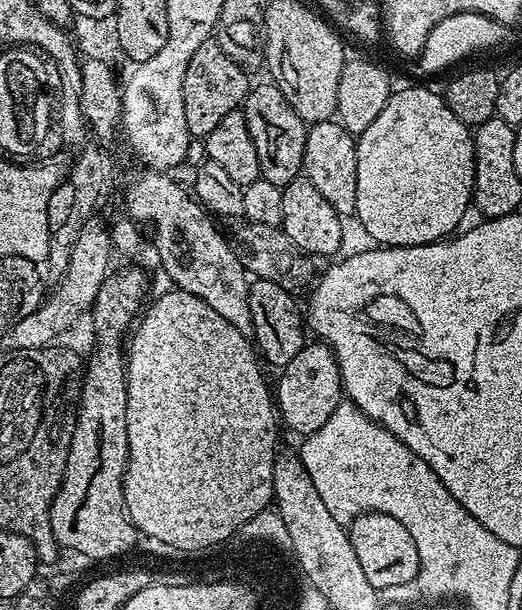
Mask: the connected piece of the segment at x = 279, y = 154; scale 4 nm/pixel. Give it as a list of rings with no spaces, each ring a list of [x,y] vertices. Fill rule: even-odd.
[[[266,80],[263,86],[251,85],[246,101],[240,107],[252,144],[256,144],[256,160],[260,160],[260,172],[268,184],[287,186],[290,181],[302,174],[304,144],[306,143],[307,123],[288,104],[284,92],[273,81]]]

